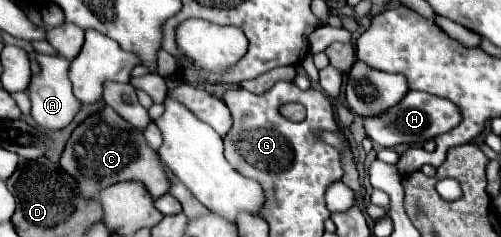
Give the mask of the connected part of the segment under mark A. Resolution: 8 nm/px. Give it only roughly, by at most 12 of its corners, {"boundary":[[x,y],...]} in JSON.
{"boundary":[[38,55],[28,95],[46,131],[64,129],[82,107],[64,57]]}

